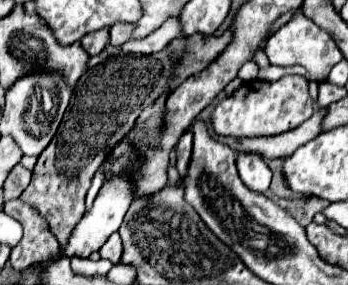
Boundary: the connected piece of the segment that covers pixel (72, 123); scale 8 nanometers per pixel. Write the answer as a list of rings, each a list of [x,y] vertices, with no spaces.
[[[229,27],[221,37],[211,35],[209,39],[193,39],[193,43],[185,45],[185,59],[177,67],[171,67],[167,57],[169,49],[177,49],[177,45],[167,45],[163,51],[153,55],[115,55],[107,61],[87,71],[77,81],[73,91],[73,99],[63,115],[57,135],[39,155],[33,179],[29,187],[23,191],[21,199],[33,205],[49,223],[51,233],[59,243],[69,239],[69,231],[73,223],[81,219],[85,213],[85,195],[91,185],[95,169],[103,163],[109,151],[129,133],[137,115],[157,99],[157,93],[165,89],[165,85],[179,85],[187,77],[201,73],[209,63],[213,63],[221,51],[233,41],[233,27]]]

